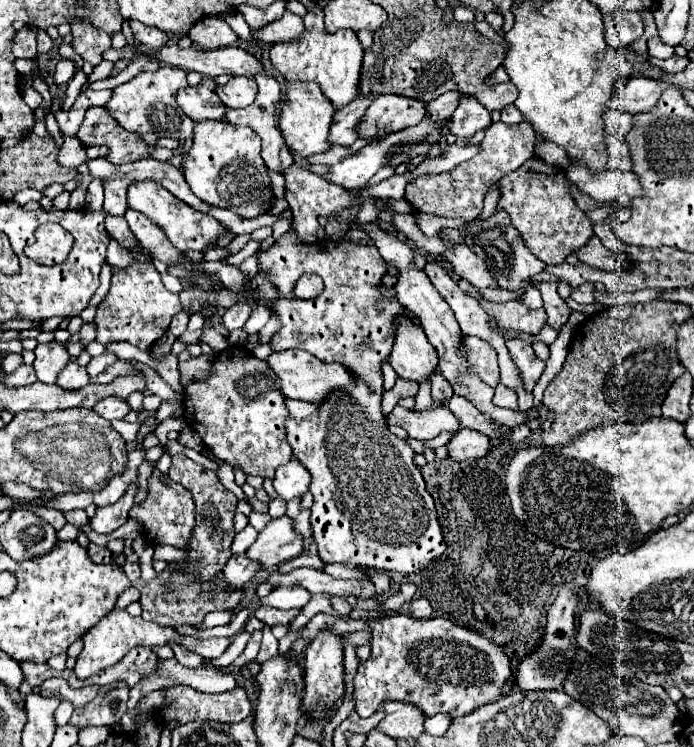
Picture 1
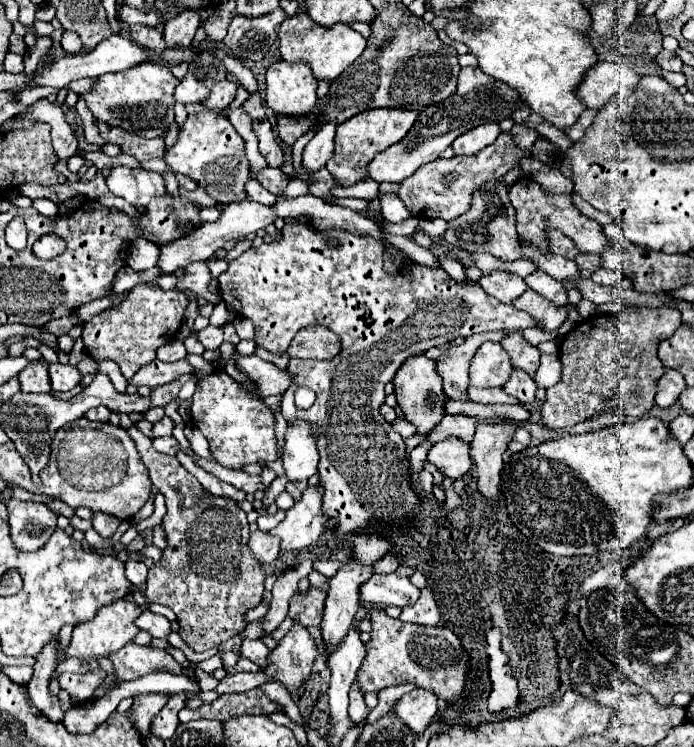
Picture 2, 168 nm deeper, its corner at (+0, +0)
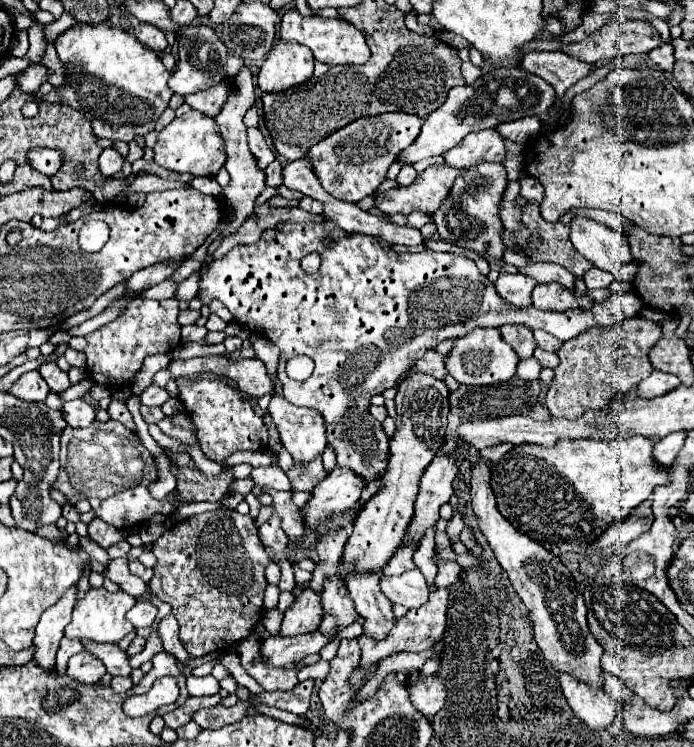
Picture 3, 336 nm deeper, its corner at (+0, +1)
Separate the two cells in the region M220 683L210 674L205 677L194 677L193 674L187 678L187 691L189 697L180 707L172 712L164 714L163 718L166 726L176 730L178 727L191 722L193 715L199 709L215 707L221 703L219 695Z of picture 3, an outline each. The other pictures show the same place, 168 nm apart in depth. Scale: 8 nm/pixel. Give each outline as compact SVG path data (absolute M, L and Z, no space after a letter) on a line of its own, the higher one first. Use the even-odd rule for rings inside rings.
M193 674L187 678L187 691L190 696L211 696L219 693L220 683L210 674L205 677L194 677Z
M215 693L211 696L191 696L174 711L164 714L163 718L166 722L166 726L176 730L178 727L182 727L186 725L186 723L191 722L193 715L195 715L199 709L215 707L218 703L221 703L219 693Z

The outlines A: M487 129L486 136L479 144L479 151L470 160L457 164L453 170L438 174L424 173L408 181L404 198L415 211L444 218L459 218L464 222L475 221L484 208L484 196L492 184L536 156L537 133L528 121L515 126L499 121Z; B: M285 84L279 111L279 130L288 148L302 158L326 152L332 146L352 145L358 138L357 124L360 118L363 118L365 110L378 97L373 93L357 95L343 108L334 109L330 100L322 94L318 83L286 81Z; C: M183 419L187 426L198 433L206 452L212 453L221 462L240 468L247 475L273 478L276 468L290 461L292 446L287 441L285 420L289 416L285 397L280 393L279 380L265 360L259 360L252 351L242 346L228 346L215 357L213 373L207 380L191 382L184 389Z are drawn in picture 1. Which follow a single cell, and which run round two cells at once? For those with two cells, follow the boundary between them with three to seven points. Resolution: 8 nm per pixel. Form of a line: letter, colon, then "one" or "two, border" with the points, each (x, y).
A: one
B: two, border (336, 109), (333, 112), (327, 133), (327, 141), (331, 146)
C: one

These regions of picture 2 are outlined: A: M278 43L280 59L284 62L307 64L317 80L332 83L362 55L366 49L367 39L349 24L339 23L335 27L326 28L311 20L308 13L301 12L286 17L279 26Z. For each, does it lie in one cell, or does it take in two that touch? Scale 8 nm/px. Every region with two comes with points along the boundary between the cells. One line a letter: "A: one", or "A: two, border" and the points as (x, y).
A: one

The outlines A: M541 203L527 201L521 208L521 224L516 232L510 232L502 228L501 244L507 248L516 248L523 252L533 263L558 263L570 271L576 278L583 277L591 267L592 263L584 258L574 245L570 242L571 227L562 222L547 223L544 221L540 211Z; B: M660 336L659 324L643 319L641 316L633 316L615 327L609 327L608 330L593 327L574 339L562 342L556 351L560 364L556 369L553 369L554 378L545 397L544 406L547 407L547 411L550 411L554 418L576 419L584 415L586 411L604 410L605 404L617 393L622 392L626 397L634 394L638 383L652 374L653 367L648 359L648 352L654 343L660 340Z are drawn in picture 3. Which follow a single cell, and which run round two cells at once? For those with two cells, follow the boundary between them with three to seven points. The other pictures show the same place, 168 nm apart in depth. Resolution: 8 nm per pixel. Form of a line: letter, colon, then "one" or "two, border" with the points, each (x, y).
A: one
B: one

